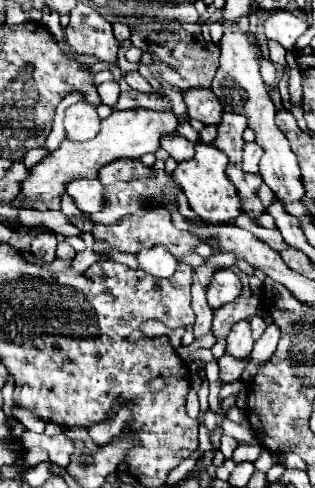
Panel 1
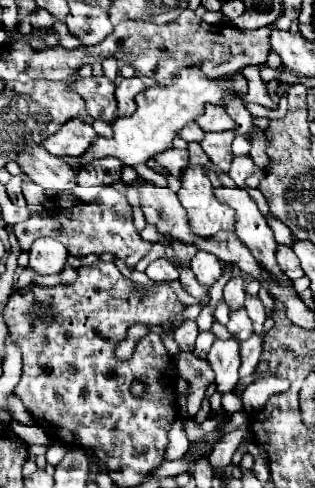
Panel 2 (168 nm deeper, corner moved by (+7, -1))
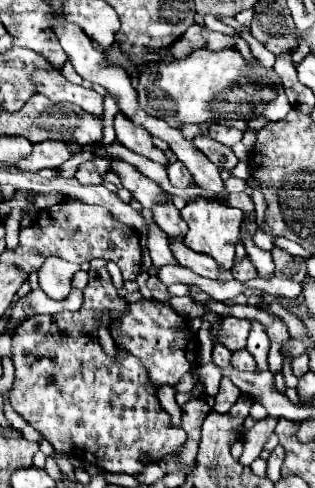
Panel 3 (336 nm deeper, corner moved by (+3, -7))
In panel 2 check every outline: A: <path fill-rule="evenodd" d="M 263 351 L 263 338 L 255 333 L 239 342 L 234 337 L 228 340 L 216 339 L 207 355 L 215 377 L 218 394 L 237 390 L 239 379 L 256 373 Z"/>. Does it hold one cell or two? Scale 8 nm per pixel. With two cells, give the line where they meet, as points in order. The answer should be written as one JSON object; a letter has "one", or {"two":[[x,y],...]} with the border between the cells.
{"A":{"two":[[239,342],[239,360],[239,378]]}}

